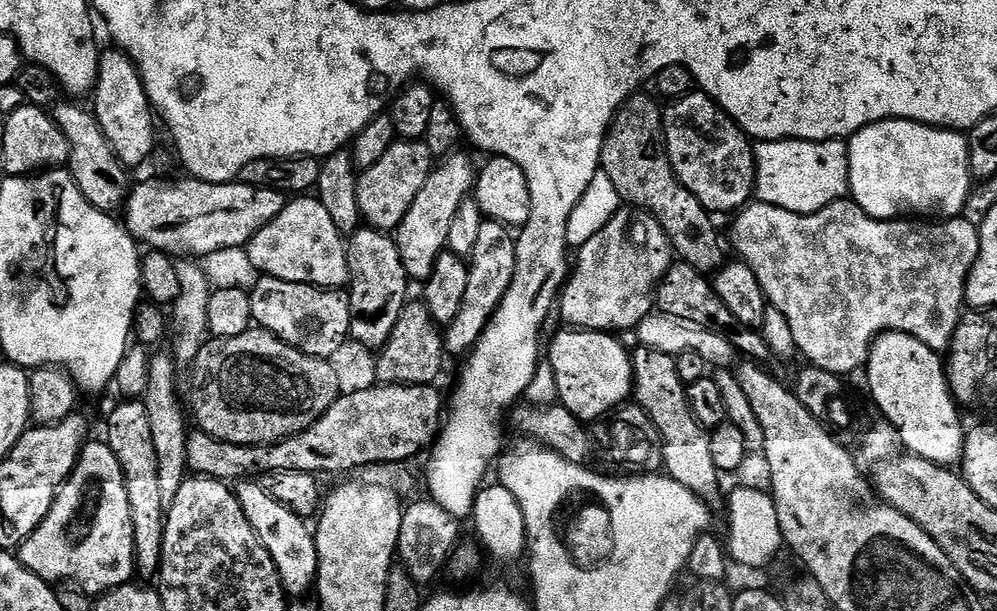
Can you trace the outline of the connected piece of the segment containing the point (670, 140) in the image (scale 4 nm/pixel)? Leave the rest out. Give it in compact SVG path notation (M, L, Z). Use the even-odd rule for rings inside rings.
M694 90L689 96L671 101L667 107L662 112L664 117L664 149L668 152L668 161L678 178L678 182L682 182L682 186L686 186L686 190L690 190L690 194L694 194L694 198L698 198L698 202L702 202L702 206L710 213L729 212L729 214L735 214L739 212L756 194L756 153L753 141L705 92Z

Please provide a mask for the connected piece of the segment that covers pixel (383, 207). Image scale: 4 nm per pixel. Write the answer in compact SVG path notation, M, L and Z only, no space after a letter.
M397 139L375 166L365 168L359 173L358 206L363 223L378 232L395 233L402 218L406 218L406 210L414 206L418 190L426 186L426 178L432 173L433 167L433 154L423 140Z

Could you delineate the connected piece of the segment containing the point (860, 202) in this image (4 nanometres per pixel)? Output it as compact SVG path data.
M883 120L855 132L847 146L850 199L870 218L956 218L968 204L974 181L968 165L968 142L959 131L931 128L913 120Z

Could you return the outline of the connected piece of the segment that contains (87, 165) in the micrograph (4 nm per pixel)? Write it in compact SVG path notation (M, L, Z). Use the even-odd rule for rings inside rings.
M80 102L64 103L55 105L54 119L62 134L66 134L66 142L70 142L70 158L66 168L71 172L72 180L86 198L86 202L93 204L98 211L112 214L123 209L130 191L129 173L114 154L110 142L106 142L106 134L102 134L102 126L98 126L95 111L88 109L87 112Z

